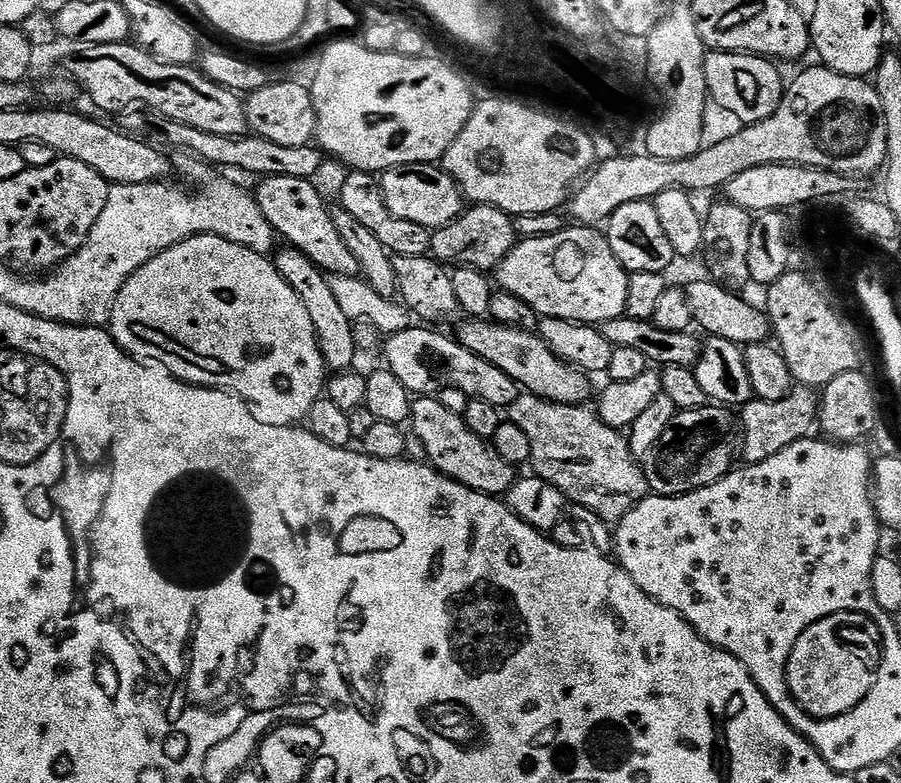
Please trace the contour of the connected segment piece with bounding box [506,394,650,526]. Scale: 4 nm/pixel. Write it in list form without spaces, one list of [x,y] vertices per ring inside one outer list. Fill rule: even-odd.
[[[521,394],[506,410],[506,420],[530,438],[531,471],[550,486],[558,486],[565,501],[594,510],[605,524],[619,524],[638,501],[649,495],[643,463],[630,450],[627,435],[606,426],[591,407],[556,404],[541,396]]]

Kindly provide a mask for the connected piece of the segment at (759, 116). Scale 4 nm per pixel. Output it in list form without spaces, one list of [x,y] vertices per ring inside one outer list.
[[[709,51],[704,58],[708,95],[723,109],[738,114],[746,126],[762,122],[778,110],[784,97],[786,80],[775,66],[771,59],[747,52]]]

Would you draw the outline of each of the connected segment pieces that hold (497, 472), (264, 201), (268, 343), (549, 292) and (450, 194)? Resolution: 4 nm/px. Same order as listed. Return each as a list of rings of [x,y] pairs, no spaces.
[[[422,396],[413,399],[410,428],[422,440],[423,445],[426,446],[427,463],[435,468],[436,471],[442,473],[443,476],[457,480],[458,483],[470,490],[485,492],[488,496],[500,498],[511,490],[512,485],[518,479],[517,469],[514,465],[506,462],[506,458],[502,458],[502,454],[498,454],[498,450],[494,450],[489,441],[478,438],[478,434],[471,432],[466,426],[463,416],[446,410],[436,396]]]
[[[265,176],[259,184],[260,189],[255,189],[254,192],[258,206],[262,206],[266,222],[270,222],[277,237],[285,245],[297,248],[329,277],[354,276],[359,273],[360,267],[354,253],[350,251],[350,246],[346,246],[346,242],[342,242],[342,237],[334,226],[329,205],[324,205],[324,196],[315,188],[312,180]]]
[[[191,236],[188,240],[170,246],[162,254],[150,258],[146,266],[133,274],[122,286],[118,298],[112,307],[110,331],[118,346],[129,356],[143,358],[145,361],[157,360],[166,372],[175,379],[183,380],[190,386],[219,388],[228,391],[233,396],[240,397],[258,413],[261,420],[270,426],[286,426],[287,428],[307,421],[310,408],[318,402],[326,392],[326,369],[320,347],[314,334],[314,322],[310,322],[310,314],[306,314],[306,306],[302,306],[302,298],[294,294],[292,287],[278,274],[275,263],[269,257],[258,254],[252,248],[242,246],[238,242],[230,242],[221,236]]]
[[[566,226],[558,234],[529,236],[521,239],[499,268],[495,269],[494,280],[503,291],[514,294],[543,318],[573,320],[575,324],[599,326],[626,313],[629,273],[614,258],[607,235],[596,226]]]
[[[403,164],[387,168],[379,177],[378,183],[382,190],[382,198],[386,198],[386,207],[394,218],[402,218],[405,222],[418,222],[418,226],[426,226],[433,230],[454,222],[466,210],[464,191],[454,182],[454,178],[436,164]]]

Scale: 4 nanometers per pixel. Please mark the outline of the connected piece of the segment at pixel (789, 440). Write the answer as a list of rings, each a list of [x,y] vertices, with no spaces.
[[[803,386],[793,387],[786,398],[778,402],[766,402],[753,398],[743,405],[738,412],[738,428],[742,433],[742,460],[745,465],[766,462],[766,458],[774,458],[778,450],[786,450],[786,446],[794,446],[794,442],[805,439],[811,428],[815,429],[820,415],[820,398],[817,389]]]

